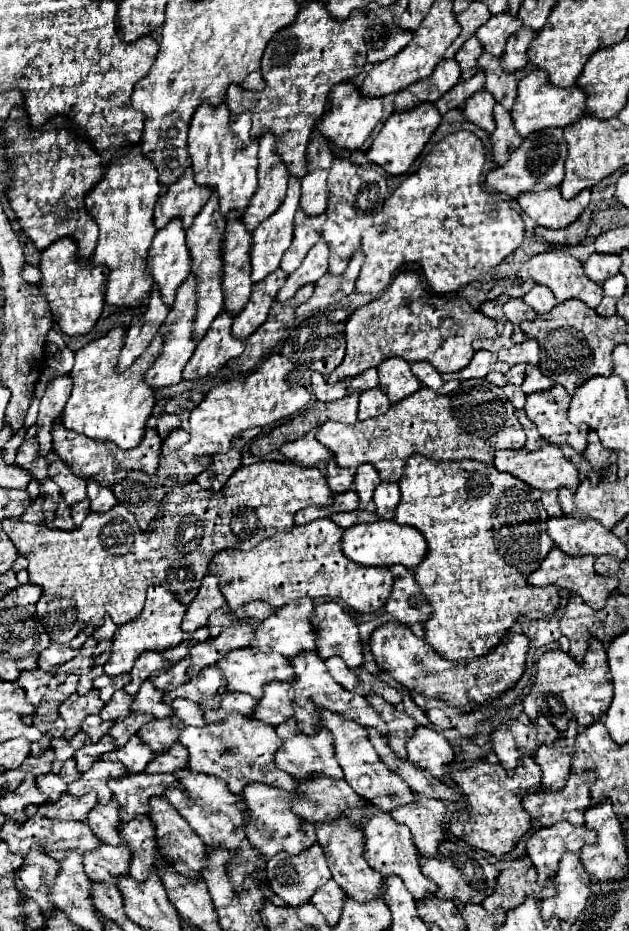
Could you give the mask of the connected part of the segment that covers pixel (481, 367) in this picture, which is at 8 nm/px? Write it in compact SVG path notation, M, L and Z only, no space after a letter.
M477 351L473 361L461 369L459 373L453 373L453 375L447 375L445 381L451 381L451 379L483 379L489 371L491 371L491 365L497 361L497 355L491 353L491 351Z

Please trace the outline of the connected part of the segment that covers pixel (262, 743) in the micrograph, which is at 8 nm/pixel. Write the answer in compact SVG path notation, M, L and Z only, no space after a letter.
M229 715L225 723L205 727L185 727L181 731L181 745L189 751L189 769L227 781L235 795L243 795L245 785L265 783L289 793L297 791L297 779L275 767L275 753L281 749L281 739L275 729L259 719L243 715Z

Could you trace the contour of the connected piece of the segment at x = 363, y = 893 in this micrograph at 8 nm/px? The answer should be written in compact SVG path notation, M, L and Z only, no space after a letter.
M339 817L333 823L317 823L317 839L319 839L321 847L325 849L325 857L327 857L329 869L333 873L333 879L343 887L343 891L349 897L357 899L359 903L365 903L365 901L371 901L371 899L377 899L383 895L385 877L369 867L369 863L363 857L365 855L363 835L359 831L355 831L345 817Z

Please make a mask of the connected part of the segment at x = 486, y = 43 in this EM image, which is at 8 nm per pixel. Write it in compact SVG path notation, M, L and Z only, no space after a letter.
M493 15L481 29L477 29L477 39L487 53L501 57L507 39L521 27L521 19L513 15Z

